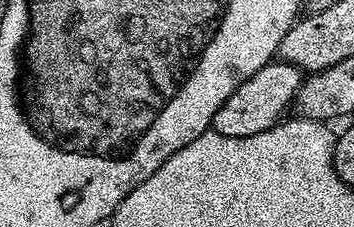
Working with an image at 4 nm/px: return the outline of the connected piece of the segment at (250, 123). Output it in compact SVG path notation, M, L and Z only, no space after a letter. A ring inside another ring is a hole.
M274 59L264 65L255 75L251 75L243 83L227 95L223 107L215 111L212 132L228 137L246 137L259 135L259 131L267 131L272 125L278 124L290 112L291 106L296 102L303 84L302 70L289 61Z

